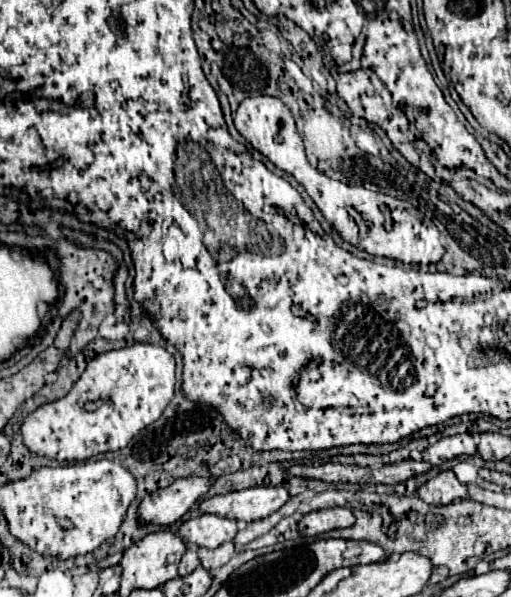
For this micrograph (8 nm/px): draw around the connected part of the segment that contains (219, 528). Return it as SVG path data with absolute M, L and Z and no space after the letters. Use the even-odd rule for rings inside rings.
M200 514L196 518L186 520L178 536L184 538L190 544L206 546L206 548L218 548L220 544L232 540L238 532L238 522L230 518L220 518L216 514Z

